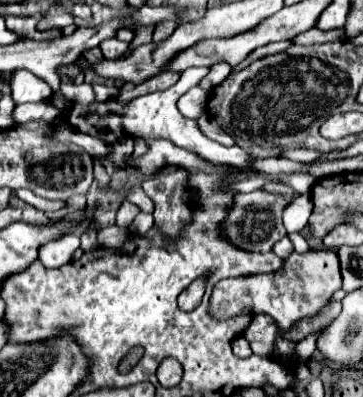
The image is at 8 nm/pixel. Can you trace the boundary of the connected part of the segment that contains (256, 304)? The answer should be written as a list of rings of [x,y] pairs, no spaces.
[[[309,250],[307,254],[293,252],[287,260],[283,270],[269,272],[269,274],[255,274],[255,276],[241,276],[241,278],[225,278],[215,284],[211,296],[211,312],[213,316],[225,320],[243,312],[243,308],[251,308],[253,314],[269,314],[275,318],[279,332],[287,332],[299,322],[301,318],[315,316],[331,298],[335,290],[341,288],[341,270],[335,252],[315,252]]]

